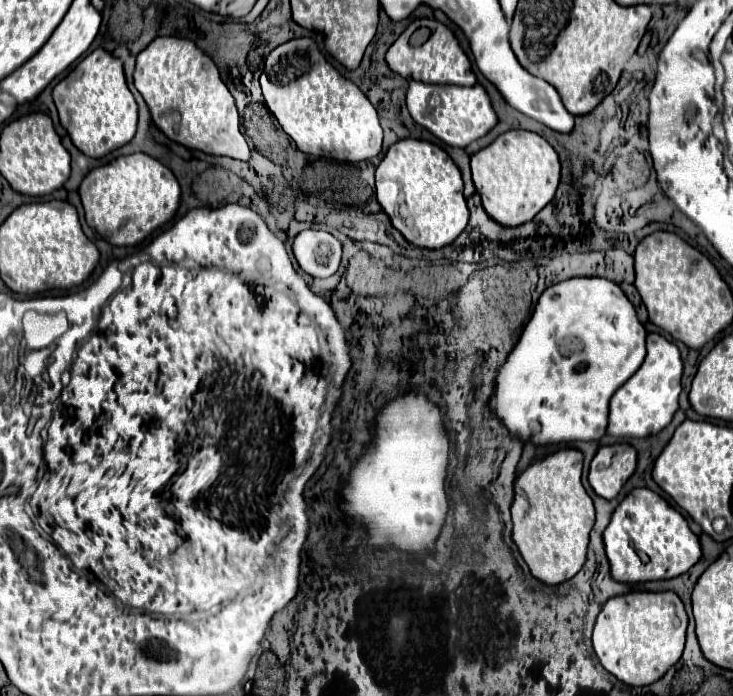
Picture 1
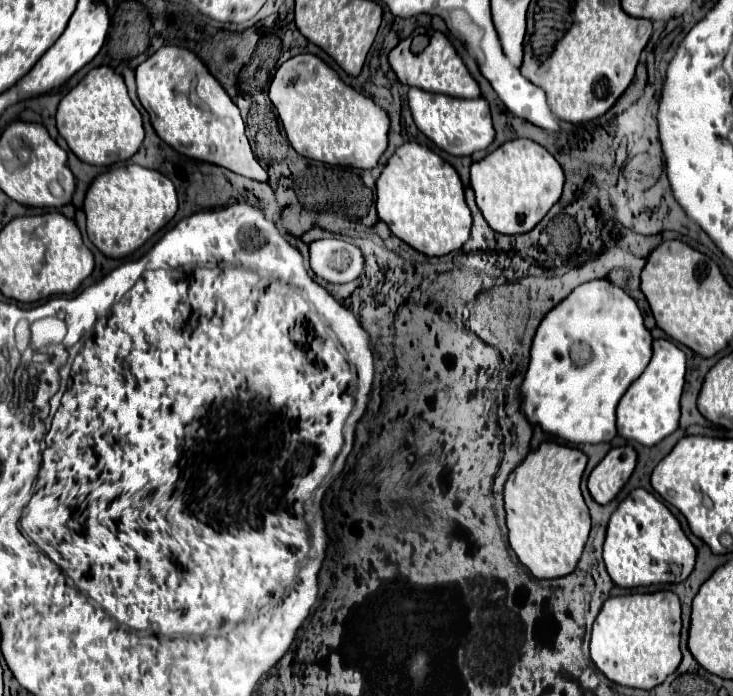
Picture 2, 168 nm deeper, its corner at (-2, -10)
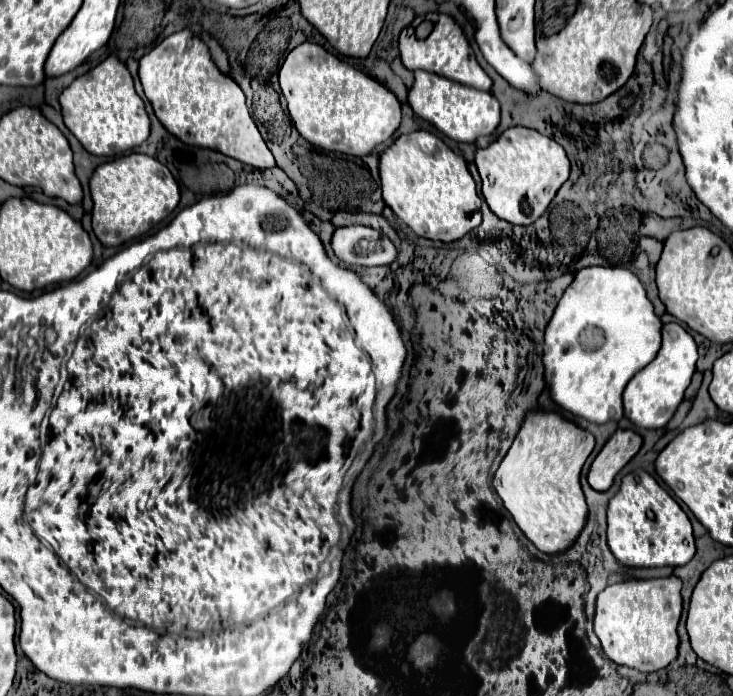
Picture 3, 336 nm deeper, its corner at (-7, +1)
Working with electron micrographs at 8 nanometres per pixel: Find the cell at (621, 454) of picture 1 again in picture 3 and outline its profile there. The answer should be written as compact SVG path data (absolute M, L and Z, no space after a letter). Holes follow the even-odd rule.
M618 429L596 455L590 467L588 473L590 487L596 491L608 491L614 483L614 477L640 451L640 447L642 437L638 433L634 433L632 429Z

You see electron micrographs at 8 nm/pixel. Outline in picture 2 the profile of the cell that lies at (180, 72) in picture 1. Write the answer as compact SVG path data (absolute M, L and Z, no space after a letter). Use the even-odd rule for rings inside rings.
M163 46L143 64L139 64L135 74L139 100L149 112L151 124L163 142L187 158L211 162L245 178L267 182L267 172L257 162L245 136L245 122L239 108L193 52L179 46ZM201 74L203 78L193 90L189 84L193 84L191 80L195 78L191 76L197 76L199 80Z

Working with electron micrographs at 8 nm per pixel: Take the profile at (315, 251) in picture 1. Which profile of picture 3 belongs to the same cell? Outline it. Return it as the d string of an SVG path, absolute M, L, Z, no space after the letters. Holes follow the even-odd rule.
M364 225L336 229L330 245L334 255L346 265L388 265L396 259L392 241L380 235L380 231Z

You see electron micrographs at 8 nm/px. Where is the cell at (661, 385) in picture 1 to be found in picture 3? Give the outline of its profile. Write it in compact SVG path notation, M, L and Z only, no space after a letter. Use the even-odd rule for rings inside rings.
M668 323L662 329L662 347L654 361L640 369L624 389L624 415L638 427L660 429L666 427L672 415L676 413L684 391L690 385L692 373L696 369L698 349L692 335L678 323Z

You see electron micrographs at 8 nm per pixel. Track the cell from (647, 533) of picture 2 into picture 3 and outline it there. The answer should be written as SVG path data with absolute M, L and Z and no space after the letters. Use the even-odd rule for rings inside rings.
M642 469L626 475L620 491L610 499L608 547L624 567L680 567L696 553L688 515L664 487L660 487L658 481Z

